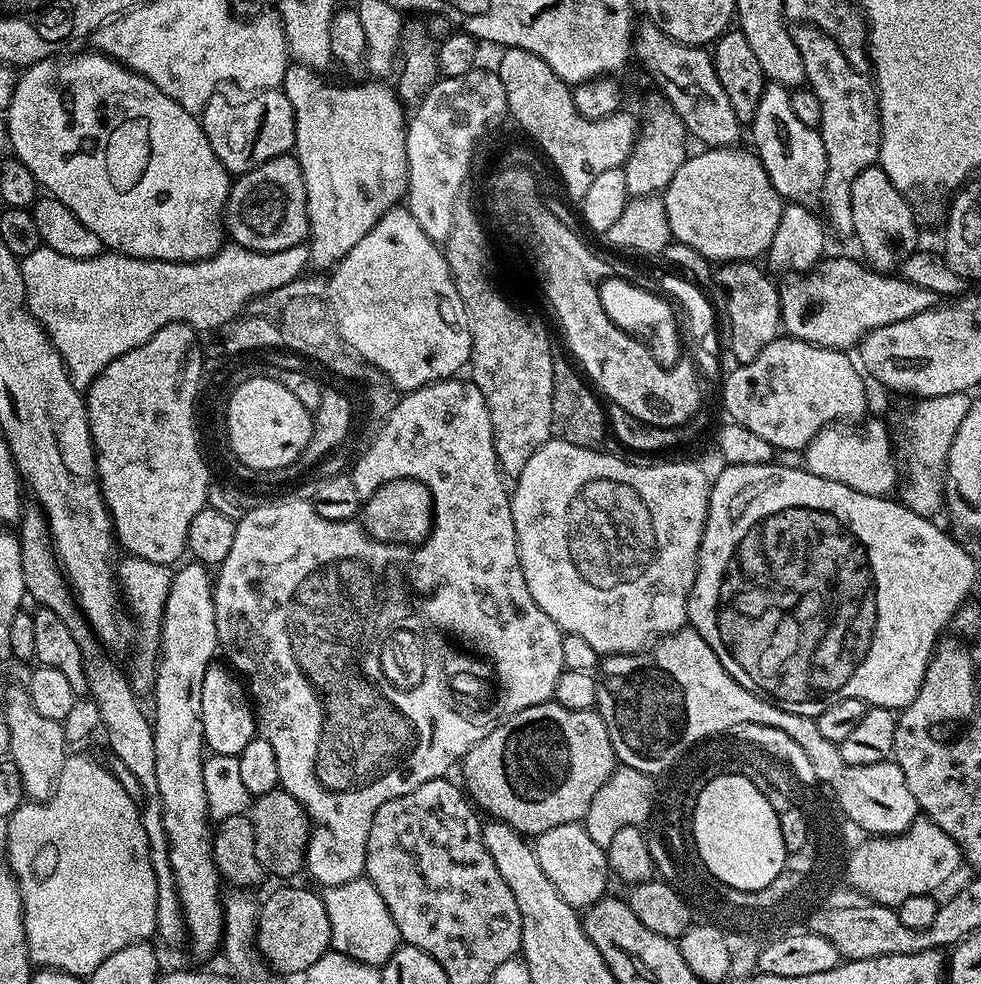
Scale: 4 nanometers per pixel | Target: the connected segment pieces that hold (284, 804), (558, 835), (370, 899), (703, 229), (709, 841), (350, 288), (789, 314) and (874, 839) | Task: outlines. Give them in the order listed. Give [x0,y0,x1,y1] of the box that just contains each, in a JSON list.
[[250,786,310,877],[534,823,610,910],[321,878,401,967],[662,146,785,262],[692,775,790,892],[327,206,472,393],[779,256,938,350],[849,818,962,906]]

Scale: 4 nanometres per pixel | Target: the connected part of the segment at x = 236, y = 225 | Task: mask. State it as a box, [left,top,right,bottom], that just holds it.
[224,155,309,252]

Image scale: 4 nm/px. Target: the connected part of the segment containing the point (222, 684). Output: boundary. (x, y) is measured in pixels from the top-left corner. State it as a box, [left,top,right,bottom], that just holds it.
[200,662,257,756]

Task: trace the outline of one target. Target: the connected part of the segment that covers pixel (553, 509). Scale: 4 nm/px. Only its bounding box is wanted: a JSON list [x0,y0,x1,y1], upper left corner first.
[510,438,710,657]

